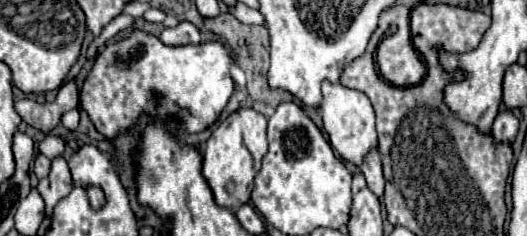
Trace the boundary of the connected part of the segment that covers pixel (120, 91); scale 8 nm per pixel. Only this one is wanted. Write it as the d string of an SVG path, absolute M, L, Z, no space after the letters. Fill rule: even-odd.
M135 30L129 38L99 52L93 70L83 82L81 106L105 138L113 138L131 128L143 112L153 112L163 120L177 116L181 120L177 124L179 130L187 134L203 132L215 124L233 94L233 58L233 50L219 40L191 46L165 46L159 38Z

